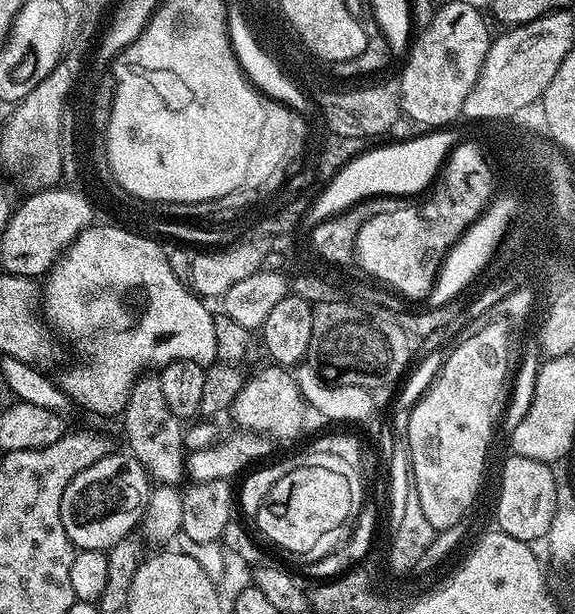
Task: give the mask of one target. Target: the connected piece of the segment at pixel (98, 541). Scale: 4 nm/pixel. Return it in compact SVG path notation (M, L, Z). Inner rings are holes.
M113 453L102 457L90 465L90 469L82 469L82 473L78 473L78 477L66 485L60 512L62 525L73 548L107 552L137 530L150 492L150 476L131 454L123 454Z

